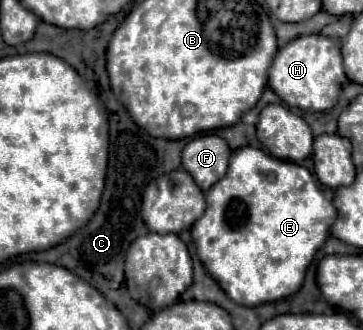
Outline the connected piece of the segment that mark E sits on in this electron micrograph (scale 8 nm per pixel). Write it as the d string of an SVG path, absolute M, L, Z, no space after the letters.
M241 147L233 151L225 177L205 193L205 201L207 209L201 223L195 221L191 227L197 255L225 295L245 307L257 307L297 293L309 263L329 237L331 221L335 221L335 205L323 197L315 177L305 167L271 157L257 147Z

